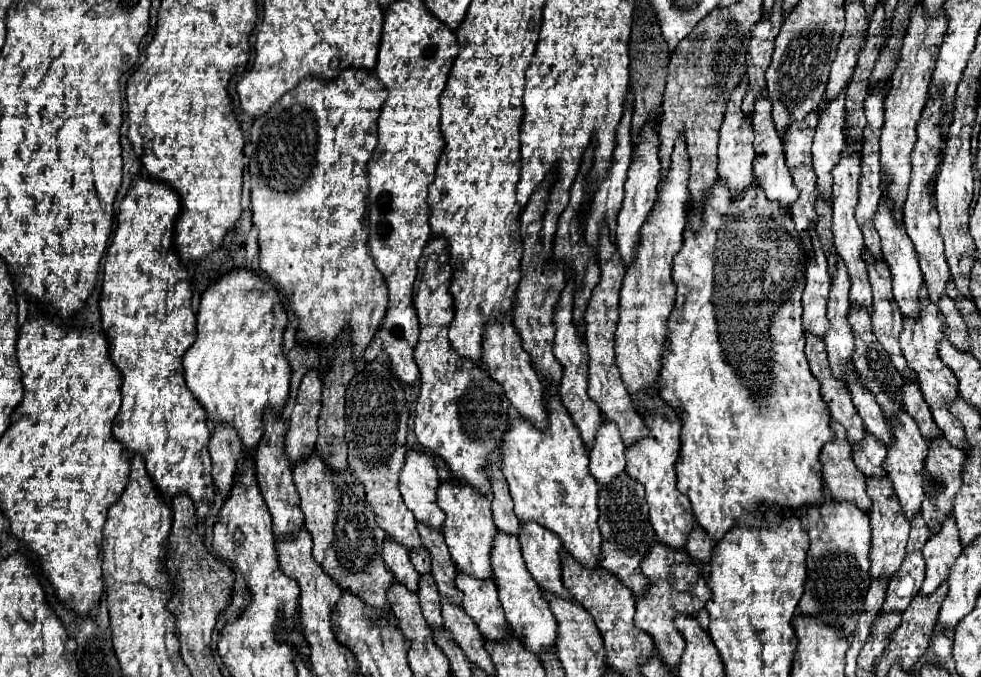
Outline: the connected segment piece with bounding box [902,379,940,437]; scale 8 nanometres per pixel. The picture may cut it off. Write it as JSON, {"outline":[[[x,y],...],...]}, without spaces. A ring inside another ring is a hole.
{"outline":[[[910,379],[904,381],[904,385],[902,385],[902,405],[914,417],[914,421],[918,423],[920,433],[924,437],[938,437],[940,435],[940,429],[932,419],[930,407],[926,405],[922,393],[918,391],[918,383],[914,383]]]}

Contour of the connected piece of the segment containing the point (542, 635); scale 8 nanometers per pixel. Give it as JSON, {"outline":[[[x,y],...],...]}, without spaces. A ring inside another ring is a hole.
{"outline":[[[496,531],[496,537],[494,537],[494,543],[492,543],[490,563],[492,563],[494,581],[498,585],[498,595],[500,595],[508,625],[512,627],[512,631],[516,635],[522,637],[522,643],[532,653],[540,655],[540,653],[548,651],[556,641],[558,623],[556,623],[550,607],[548,607],[546,599],[542,597],[542,589],[536,585],[536,581],[532,579],[532,575],[528,573],[528,569],[522,561],[518,537],[510,537],[508,533],[498,533]]]}

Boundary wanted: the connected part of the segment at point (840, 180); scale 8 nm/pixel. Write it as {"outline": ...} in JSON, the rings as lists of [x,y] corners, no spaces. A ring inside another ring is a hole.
{"outline":[[[846,137],[846,147],[840,153],[840,163],[832,169],[832,177],[834,177],[834,185],[832,185],[832,235],[834,235],[836,253],[846,263],[846,269],[848,269],[848,275],[852,281],[850,303],[858,305],[858,307],[872,309],[872,289],[870,289],[870,281],[868,281],[868,273],[866,273],[866,263],[860,257],[862,249],[864,249],[864,239],[862,239],[862,231],[854,219],[854,207],[858,203],[860,153],[858,153],[858,157],[850,157],[850,151],[848,151],[850,141],[854,141],[854,137]]]}

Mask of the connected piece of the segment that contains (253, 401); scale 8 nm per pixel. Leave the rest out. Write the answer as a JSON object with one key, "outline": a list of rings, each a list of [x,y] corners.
{"outline":[[[246,267],[218,277],[200,299],[198,335],[182,361],[184,379],[206,409],[208,421],[234,425],[246,451],[254,449],[264,433],[264,411],[280,411],[288,399],[290,365],[282,353],[286,323],[286,309],[276,287]]]}

